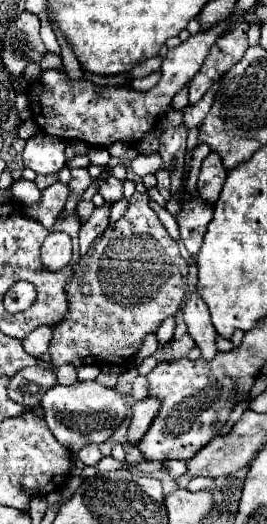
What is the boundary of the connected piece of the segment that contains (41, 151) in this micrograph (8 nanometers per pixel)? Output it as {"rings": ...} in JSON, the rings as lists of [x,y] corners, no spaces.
{"rings":[[[39,132],[27,140],[23,164],[37,174],[53,174],[65,166],[65,140]]]}

